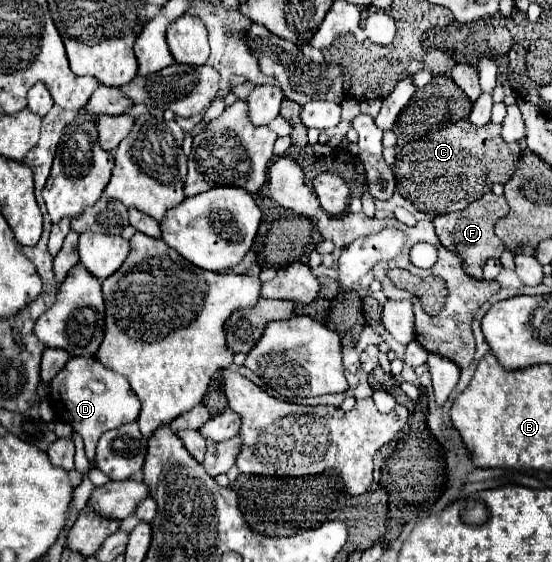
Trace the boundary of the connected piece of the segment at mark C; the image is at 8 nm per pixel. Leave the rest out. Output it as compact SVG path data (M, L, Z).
M463 119L463 121L449 123L449 125L445 125L445 121L435 121L435 125L425 125L423 137L419 137L419 141L397 141L395 151L397 151L397 155L395 155L395 163L393 163L393 173L395 173L395 179L397 179L397 191L407 201L411 201L419 211L425 211L425 213L431 213L431 215L441 215L441 213L451 213L451 211L459 211L459 209L467 207L467 203L471 203L471 201L479 199L481 195L489 193L495 183L507 183L507 179L515 171L515 159L519 157L521 147L519 147L519 143L505 143L501 139L501 125L497 125L497 123L487 123L485 127L475 127L475 125L471 125L469 119Z

